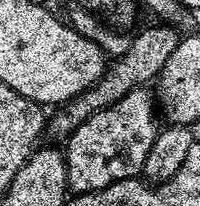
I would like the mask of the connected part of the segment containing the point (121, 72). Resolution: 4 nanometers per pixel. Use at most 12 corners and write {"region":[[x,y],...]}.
{"region":[[145,27],[103,77],[52,122],[70,135],[91,114],[158,79],[181,34]]}

